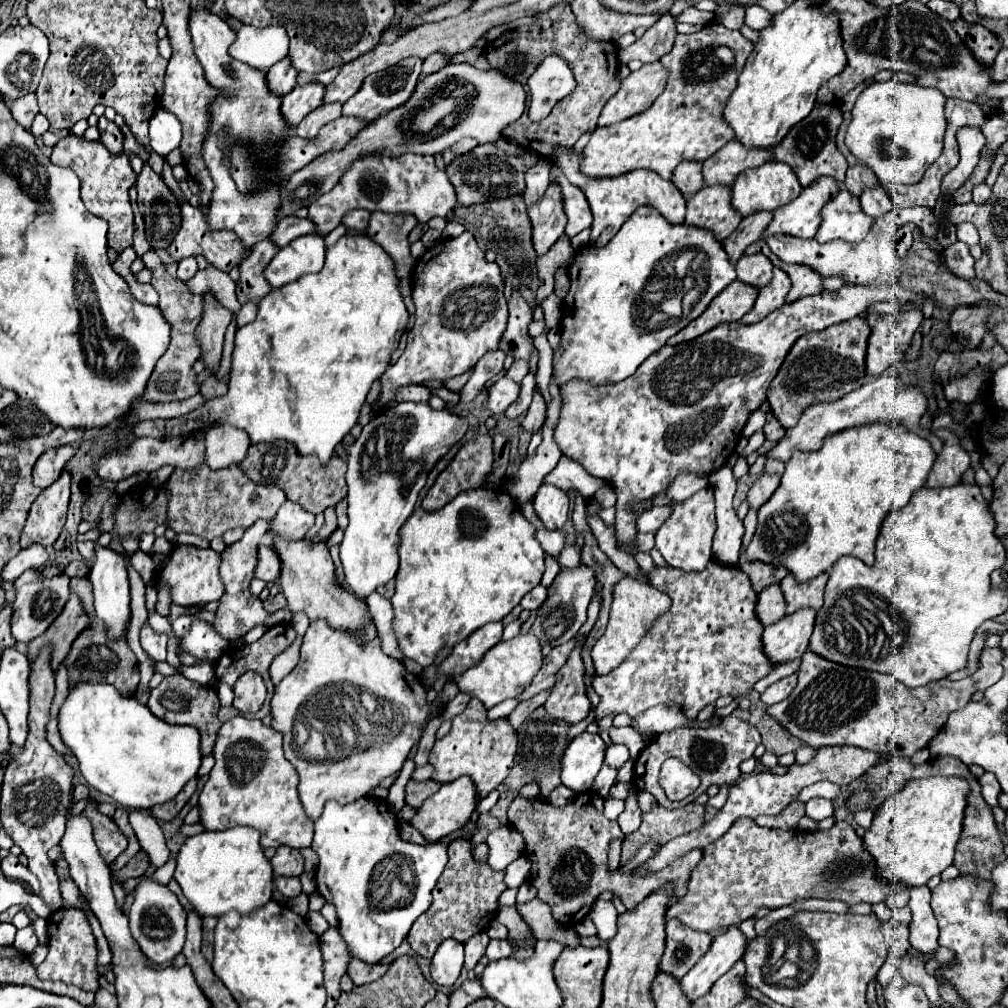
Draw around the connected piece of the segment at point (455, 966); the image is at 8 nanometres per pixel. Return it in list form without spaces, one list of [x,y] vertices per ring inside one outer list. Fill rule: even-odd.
[[[445,939],[431,961],[433,981],[437,985],[451,987],[455,985],[461,969],[463,969],[463,945],[459,945],[453,939]]]

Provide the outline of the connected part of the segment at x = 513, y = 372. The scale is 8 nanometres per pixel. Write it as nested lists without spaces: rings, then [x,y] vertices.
[[[515,361],[511,369],[506,372],[506,376],[520,384],[527,375],[527,371],[529,371],[529,361]]]

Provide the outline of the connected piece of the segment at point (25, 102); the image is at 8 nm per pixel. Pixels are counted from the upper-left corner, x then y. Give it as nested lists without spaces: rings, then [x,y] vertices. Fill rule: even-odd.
[[[31,93],[31,95],[27,95],[27,97],[21,97],[21,99],[15,99],[15,101],[11,103],[11,113],[13,113],[13,117],[21,123],[21,127],[29,131],[33,119],[35,119],[35,115],[39,113],[35,93]]]

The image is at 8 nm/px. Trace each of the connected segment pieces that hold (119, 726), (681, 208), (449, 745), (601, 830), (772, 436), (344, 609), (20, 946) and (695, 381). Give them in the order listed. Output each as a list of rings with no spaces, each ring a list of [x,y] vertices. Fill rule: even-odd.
[[[75,683],[69,687],[67,699],[59,707],[57,723],[61,739],[77,757],[79,771],[87,783],[109,795],[121,807],[151,809],[153,805],[173,799],[189,779],[197,777],[197,769],[201,765],[197,729],[189,725],[171,725],[153,717],[147,705],[141,705],[135,697],[123,697],[111,685]]]
[[[557,149],[553,163],[565,173],[565,177],[583,189],[591,211],[593,211],[593,225],[591,225],[591,245],[603,247],[611,237],[621,229],[621,225],[635,213],[637,207],[649,205],[657,209],[669,223],[677,225],[685,221],[685,199],[681,193],[677,193],[677,187],[671,181],[661,179],[657,173],[651,173],[647,169],[637,169],[613,179],[587,179],[585,175],[579,173],[579,161],[581,155],[575,155],[571,149]]]
[[[471,699],[465,711],[453,717],[451,731],[443,739],[435,741],[429,753],[429,763],[433,765],[433,781],[451,783],[467,775],[475,783],[479,799],[487,797],[509,775],[517,751],[517,731],[505,719],[489,721],[485,713],[487,709],[483,707],[483,703]]]
[[[585,791],[577,795],[575,801],[555,807],[539,797],[521,797],[517,795],[507,809],[509,823],[525,837],[525,855],[531,859],[531,883],[539,889],[537,897],[551,907],[551,915],[561,925],[577,925],[591,909],[599,893],[611,891],[621,899],[621,903],[633,911],[645,897],[671,883],[673,891],[667,907],[673,901],[681,899],[685,893],[685,885],[689,883],[691,871],[703,857],[703,851],[691,851],[685,857],[679,857],[669,869],[661,869],[661,873],[649,873],[649,877],[639,877],[637,881],[629,881],[629,873],[621,873],[619,869],[611,871],[607,863],[609,843],[613,839],[623,839],[617,821],[609,821],[603,815],[603,799],[595,791]]]
[[[767,413],[767,421],[763,425],[763,433],[765,433],[765,439],[777,443],[785,435],[785,429],[777,423],[777,419],[773,417],[773,413]]]
[[[281,537],[273,539],[277,553],[281,557],[281,589],[283,595],[287,597],[287,607],[291,613],[303,611],[311,621],[315,619],[325,619],[333,629],[343,629],[343,631],[355,631],[363,623],[367,625],[367,637],[375,637],[377,629],[375,623],[367,611],[367,603],[351,595],[347,589],[335,583],[335,567],[331,561],[331,555],[325,547],[325,543],[309,545],[309,539],[301,541],[285,541]]]
[[[27,925],[27,927],[23,927],[23,929],[17,931],[17,937],[15,937],[13,947],[15,947],[19,953],[31,955],[37,945],[39,945],[39,943],[37,943],[37,935],[35,935],[35,931],[33,931],[33,925]]]
[[[845,285],[839,291],[823,291],[811,297],[803,297],[795,303],[783,305],[771,315],[767,315],[763,321],[755,325],[743,325],[743,323],[725,323],[721,327],[711,329],[709,333],[697,337],[693,343],[681,343],[675,347],[661,347],[657,353],[653,353],[645,365],[637,369],[633,377],[627,381],[621,381],[617,385],[599,385],[593,387],[587,381],[573,379],[561,387],[561,413],[559,421],[553,429],[553,439],[559,445],[561,453],[567,455],[569,459],[577,461],[583,465],[583,469],[597,477],[607,481],[611,489],[617,495],[617,523],[615,523],[615,535],[617,541],[621,543],[623,551],[633,551],[633,539],[637,535],[635,531],[635,515],[629,505],[635,505],[639,501],[651,499],[659,493],[665,493],[669,487],[669,481],[677,477],[677,473],[701,473],[709,475],[721,465],[729,461],[733,455],[741,431],[753,411],[757,411],[763,401],[767,387],[771,379],[777,375],[783,357],[789,353],[793,343],[809,333],[809,331],[823,331],[831,325],[849,321],[857,315],[863,315],[873,303],[879,301],[893,301],[899,307],[905,305],[917,305],[925,299],[931,299],[933,305],[937,307],[937,299],[931,295],[917,295],[911,291],[905,291],[899,285],[881,285],[881,287],[855,287],[855,285]]]

